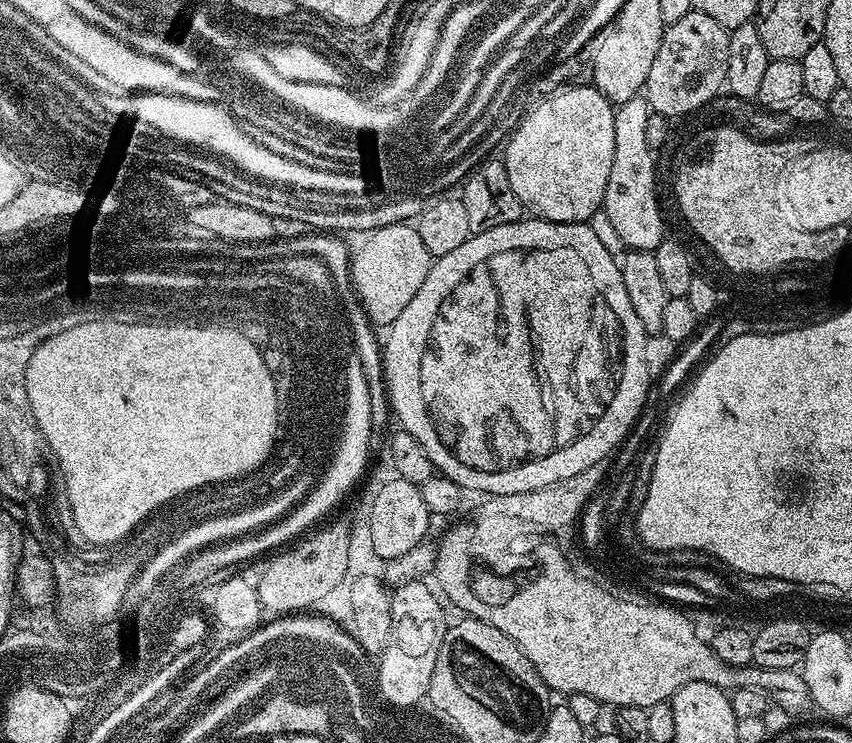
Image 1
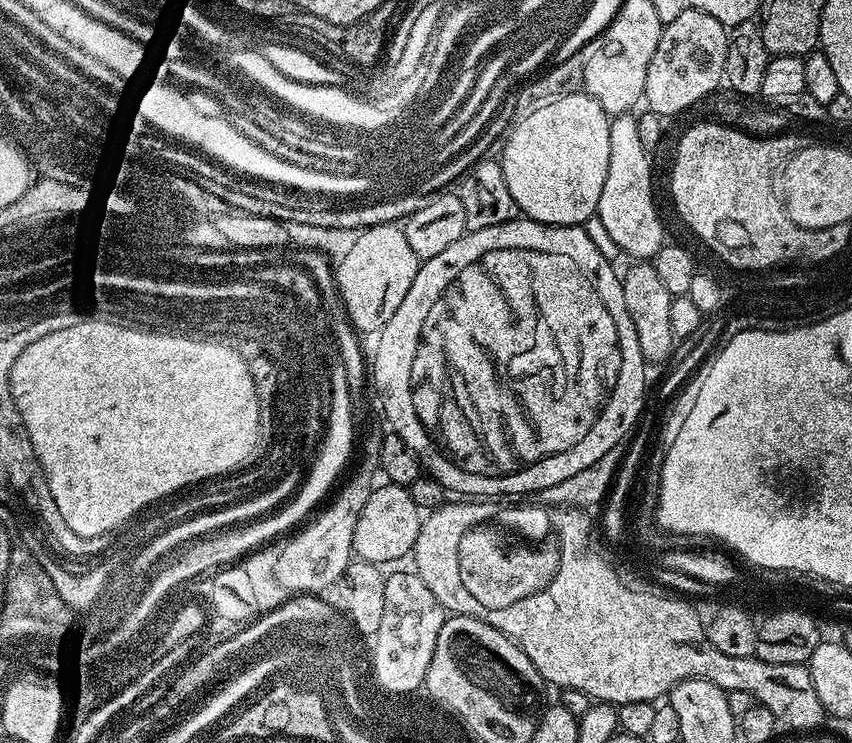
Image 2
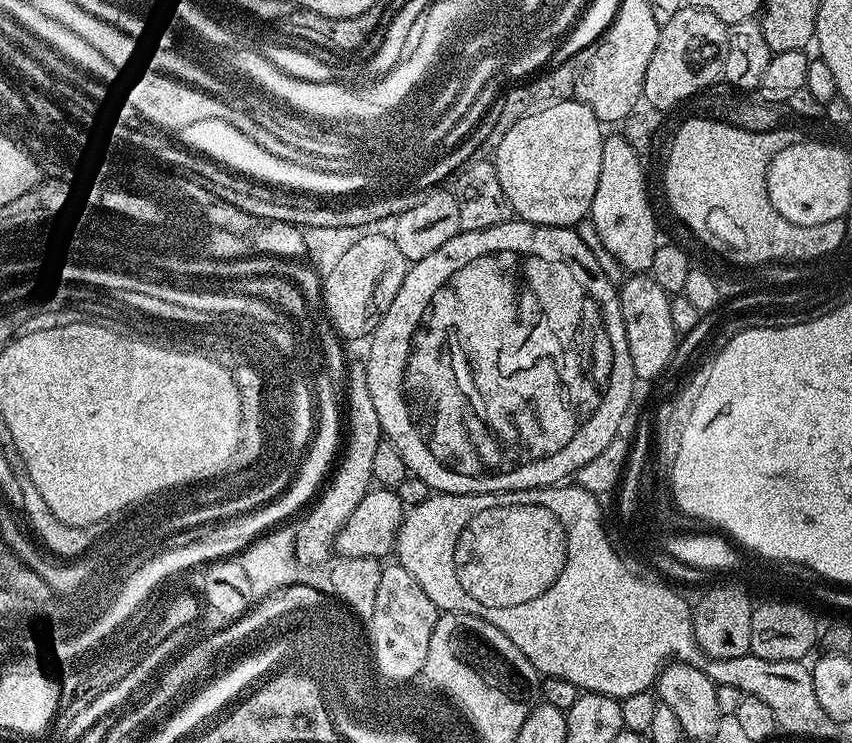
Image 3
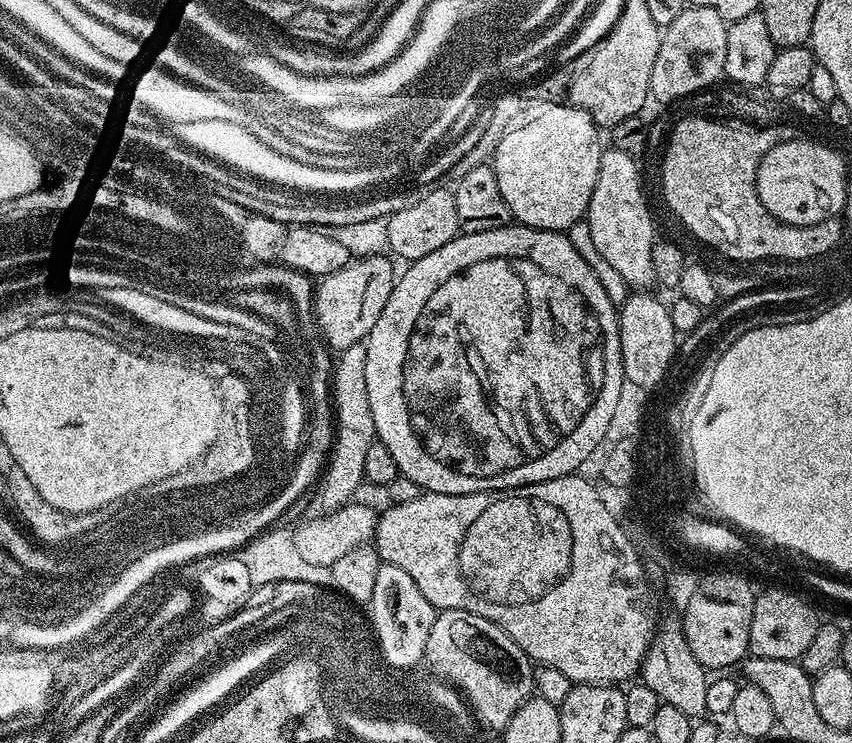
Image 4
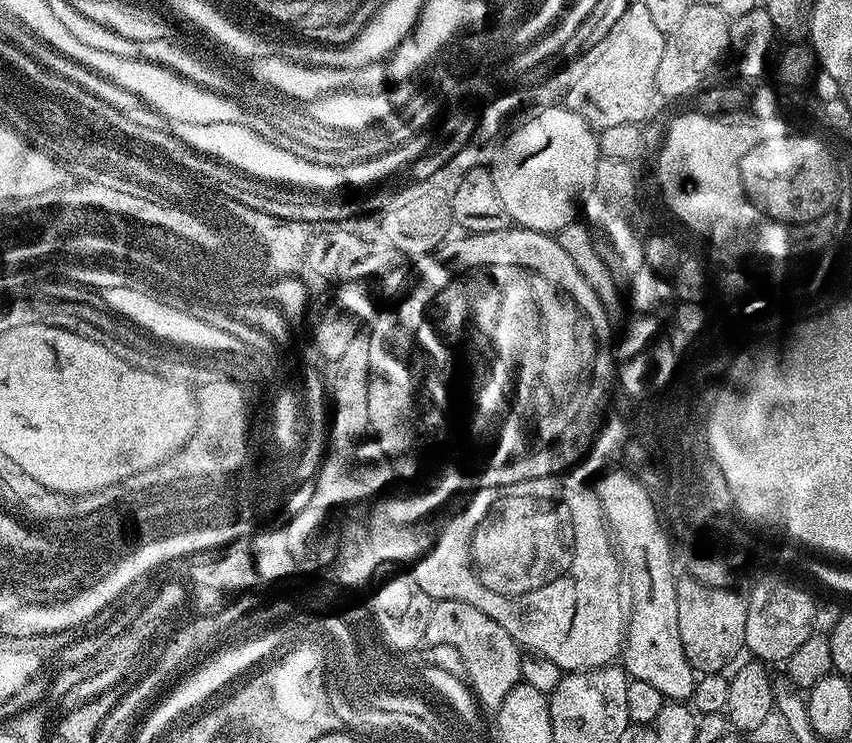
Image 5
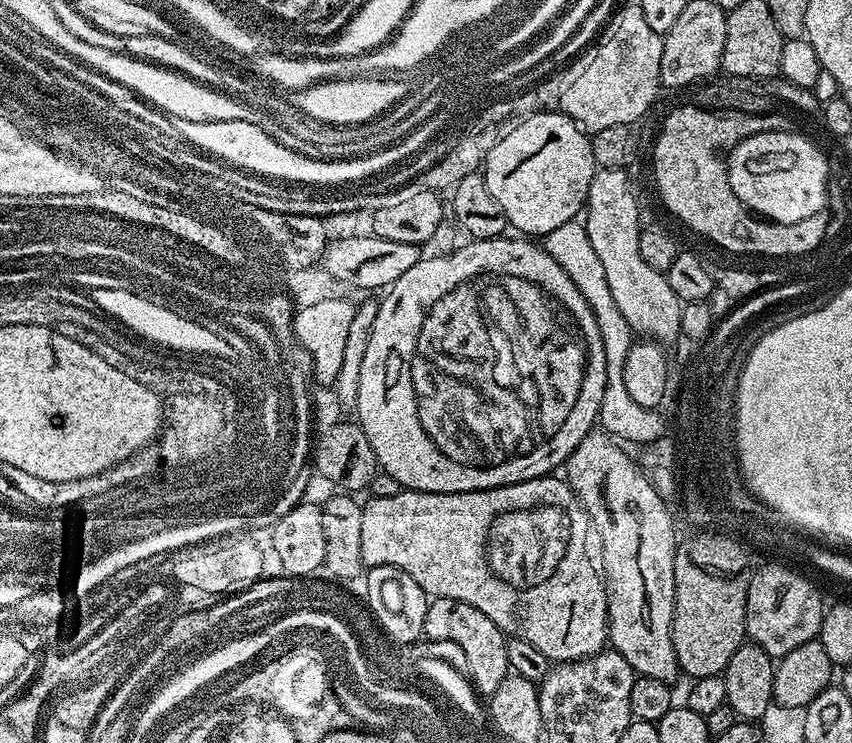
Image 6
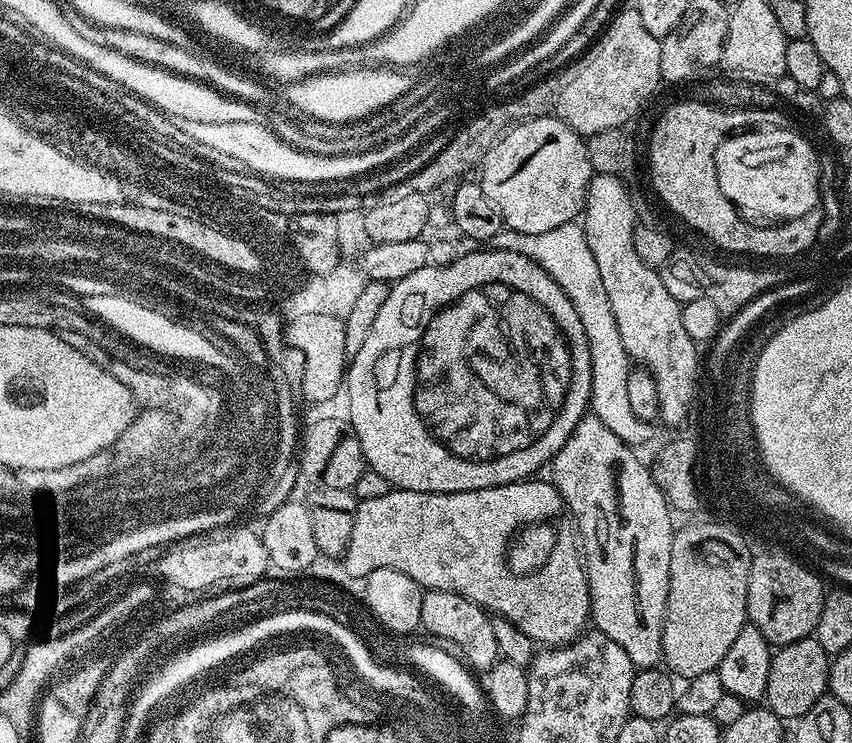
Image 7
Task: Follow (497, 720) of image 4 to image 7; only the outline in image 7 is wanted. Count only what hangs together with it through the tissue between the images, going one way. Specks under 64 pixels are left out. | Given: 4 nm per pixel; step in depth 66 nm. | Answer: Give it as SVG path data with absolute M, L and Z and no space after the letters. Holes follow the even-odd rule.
M428 590L422 598L420 628L428 631L432 636L437 636L437 641L455 649L466 661L469 669L481 674L487 673L496 665L496 661L501 659L498 641L494 638L492 621L493 617L485 609L475 604L473 600L462 598L462 594L454 594L446 590Z

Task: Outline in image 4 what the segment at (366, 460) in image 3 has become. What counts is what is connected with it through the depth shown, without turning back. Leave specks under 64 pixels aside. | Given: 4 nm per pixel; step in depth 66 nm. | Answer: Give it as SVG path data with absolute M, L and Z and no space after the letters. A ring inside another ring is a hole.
M363 343L350 346L346 351L335 357L331 375L331 407L334 409L334 435L332 438L330 455L326 460L326 467L318 480L318 487L326 492L322 496L324 508L333 510L349 501L350 496L344 492L352 492L364 480L366 454L372 444L377 443L374 430L374 416L370 414L370 398L366 395L366 358L367 350Z

